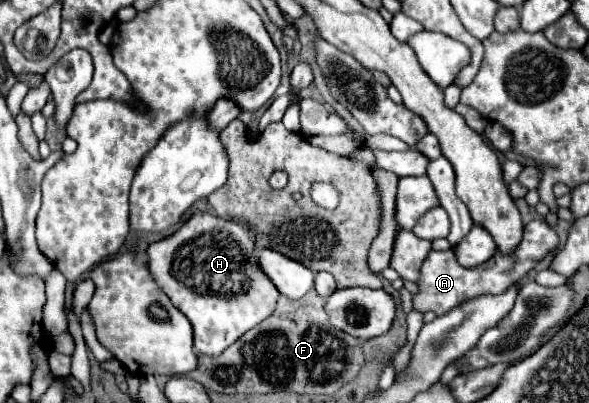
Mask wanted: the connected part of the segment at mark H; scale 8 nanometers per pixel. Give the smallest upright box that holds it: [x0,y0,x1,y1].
[147,213,279,357]

